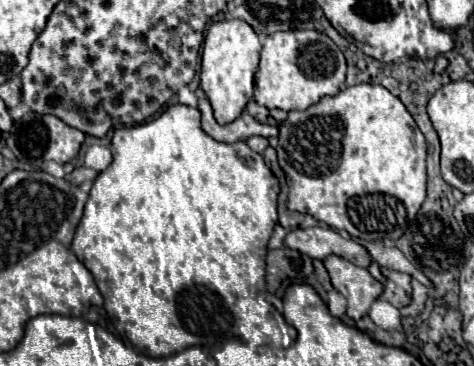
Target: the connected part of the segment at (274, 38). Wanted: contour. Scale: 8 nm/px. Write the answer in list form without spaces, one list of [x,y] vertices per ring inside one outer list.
[[[290,30],[266,36],[260,68],[254,76],[254,100],[268,110],[306,110],[322,96],[336,96],[346,78],[346,60],[340,48],[318,30]]]

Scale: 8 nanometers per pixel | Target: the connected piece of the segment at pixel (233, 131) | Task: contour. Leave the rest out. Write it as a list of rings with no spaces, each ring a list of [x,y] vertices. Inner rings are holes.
[[[206,98],[198,100],[198,110],[202,112],[202,128],[206,134],[210,134],[214,140],[220,142],[236,142],[236,140],[246,140],[250,136],[278,136],[278,126],[270,124],[260,124],[256,122],[248,112],[242,112],[234,122],[220,126],[214,116],[212,116],[212,106]]]

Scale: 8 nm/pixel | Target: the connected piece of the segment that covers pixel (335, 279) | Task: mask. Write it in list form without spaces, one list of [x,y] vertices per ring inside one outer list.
[[[328,256],[324,260],[324,266],[330,274],[332,286],[348,302],[346,314],[352,320],[360,320],[362,316],[366,316],[370,310],[370,304],[382,294],[384,286],[374,276],[370,276],[366,268],[354,266],[352,262],[340,256]]]

